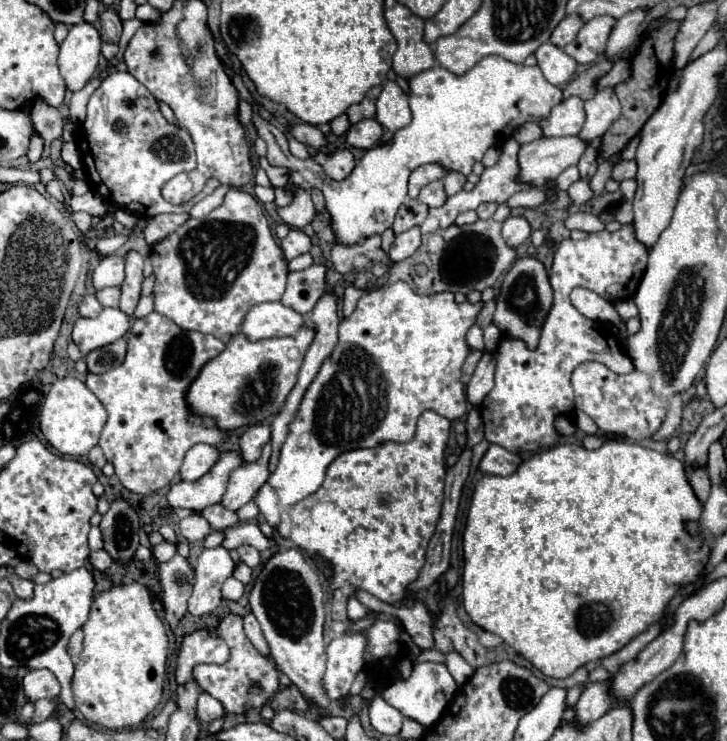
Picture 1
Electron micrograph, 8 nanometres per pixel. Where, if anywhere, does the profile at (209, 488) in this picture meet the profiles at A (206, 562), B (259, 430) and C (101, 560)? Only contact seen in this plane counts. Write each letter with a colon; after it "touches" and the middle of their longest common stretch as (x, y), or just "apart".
A: apart
B: touches (241, 456)
C: apart

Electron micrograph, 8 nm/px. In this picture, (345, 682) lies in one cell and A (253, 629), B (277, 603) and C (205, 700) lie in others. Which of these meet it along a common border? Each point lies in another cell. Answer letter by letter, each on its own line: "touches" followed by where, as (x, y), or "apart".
A: apart
B: touches (325, 687)
C: apart

